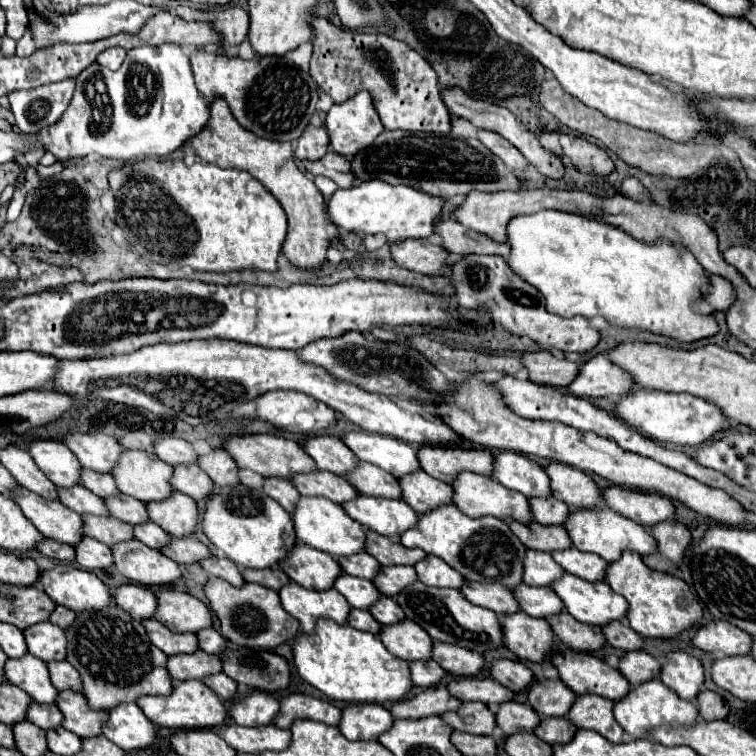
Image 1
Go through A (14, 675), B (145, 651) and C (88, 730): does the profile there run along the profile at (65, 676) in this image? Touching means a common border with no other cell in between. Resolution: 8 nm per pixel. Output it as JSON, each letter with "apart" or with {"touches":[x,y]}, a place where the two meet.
{"A":{"touches":[49,677]},"B":{"touches":[77,673]},"C":{"touches":[70,689]}}

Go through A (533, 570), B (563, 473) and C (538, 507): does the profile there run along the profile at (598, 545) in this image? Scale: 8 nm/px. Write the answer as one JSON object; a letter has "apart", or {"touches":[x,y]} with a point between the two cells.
{"A":"apart","B":{"touches":[586,506]},"C":{"touches":[565,516]}}

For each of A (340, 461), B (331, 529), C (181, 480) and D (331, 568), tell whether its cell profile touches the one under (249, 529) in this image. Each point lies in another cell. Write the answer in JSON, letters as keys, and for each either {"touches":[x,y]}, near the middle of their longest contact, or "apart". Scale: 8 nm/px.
{"A":"apart","B":{"touches":[293,527]},"C":{"touches":[209,491]},"D":{"touches":[286,553]}}

